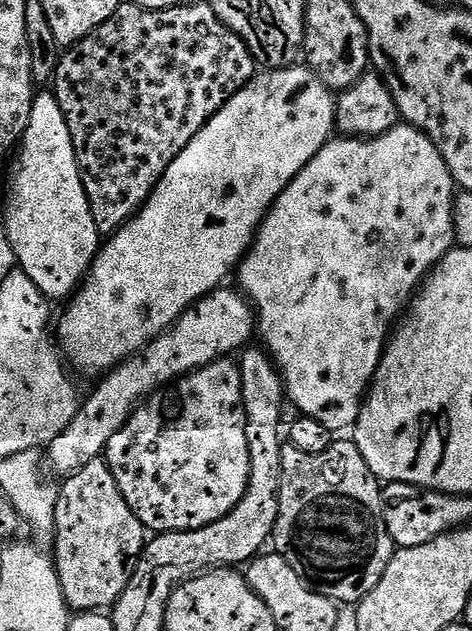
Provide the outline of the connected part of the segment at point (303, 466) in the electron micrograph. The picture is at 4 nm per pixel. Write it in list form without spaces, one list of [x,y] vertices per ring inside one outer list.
[[[332,440],[329,451],[323,451],[321,455],[305,455],[305,451],[297,451],[297,447],[284,444],[281,507],[273,534],[274,552],[285,558],[289,567],[301,575],[310,589],[331,601],[347,607],[363,601],[365,595],[381,583],[381,575],[385,575],[385,567],[389,567],[397,548],[385,527],[382,488],[384,486],[369,463],[365,463],[354,440]]]

